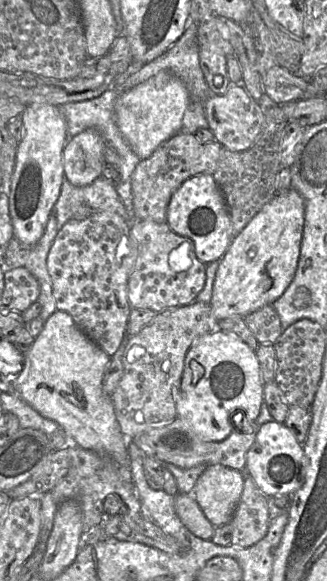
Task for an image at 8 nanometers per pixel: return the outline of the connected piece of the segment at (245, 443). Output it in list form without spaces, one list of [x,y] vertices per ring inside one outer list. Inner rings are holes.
[[[241,412],[231,415],[231,422],[233,426],[231,433],[220,442],[203,441],[179,418],[167,425],[147,429],[134,436],[132,440],[145,456],[152,457],[161,463],[171,463],[183,469],[197,465],[221,464],[231,469],[243,471],[246,466],[246,454],[255,442],[259,426],[257,422],[248,421]]]

